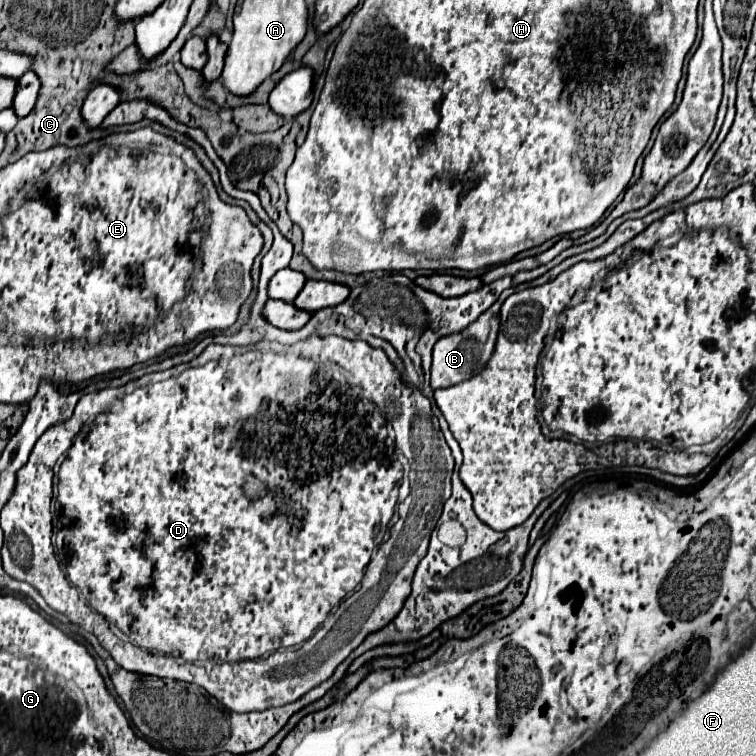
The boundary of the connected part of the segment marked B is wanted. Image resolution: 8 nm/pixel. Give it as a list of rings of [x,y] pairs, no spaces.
[[[472,323],[470,329],[462,329],[458,333],[452,333],[448,337],[438,339],[438,343],[434,345],[432,367],[430,367],[430,385],[432,385],[432,389],[442,389],[442,387],[456,385],[460,381],[470,379],[472,375],[478,375],[484,369],[484,365],[488,363],[488,359],[494,353],[498,323],[488,323],[488,325],[480,323],[476,327],[478,329],[474,329],[474,323]]]

